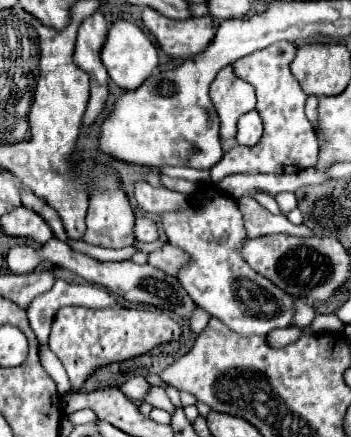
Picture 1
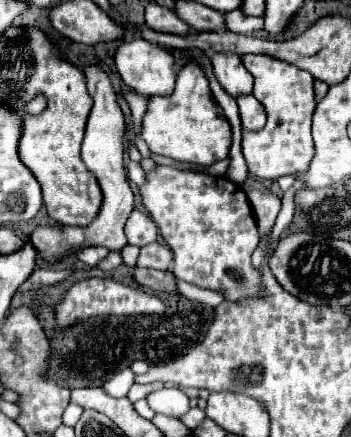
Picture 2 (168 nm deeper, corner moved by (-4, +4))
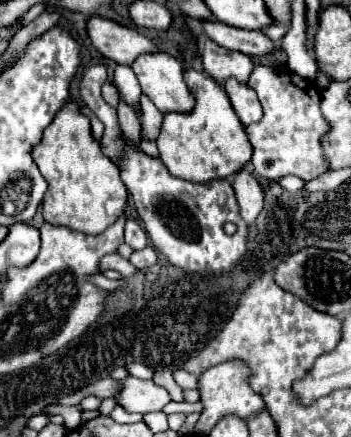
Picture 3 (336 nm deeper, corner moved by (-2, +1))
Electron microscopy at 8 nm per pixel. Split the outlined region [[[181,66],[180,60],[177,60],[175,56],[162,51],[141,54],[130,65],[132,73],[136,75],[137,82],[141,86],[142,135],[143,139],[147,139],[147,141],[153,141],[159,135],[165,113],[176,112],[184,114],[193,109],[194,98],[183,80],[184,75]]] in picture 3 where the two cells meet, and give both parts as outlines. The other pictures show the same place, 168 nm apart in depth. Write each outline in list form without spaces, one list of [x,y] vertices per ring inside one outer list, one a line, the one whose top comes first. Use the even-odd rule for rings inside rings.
[[[168,52],[145,53],[139,55],[130,65],[132,73],[136,75],[137,82],[141,86],[142,94],[149,97],[155,107],[165,114],[167,112],[187,113],[194,106],[194,98],[187,84],[183,80],[182,64],[175,56]]]
[[[142,94],[140,99],[140,106],[142,109],[141,125],[143,129],[143,139],[153,141],[160,133],[160,128],[163,120],[163,113],[155,107],[154,103],[149,97]]]

